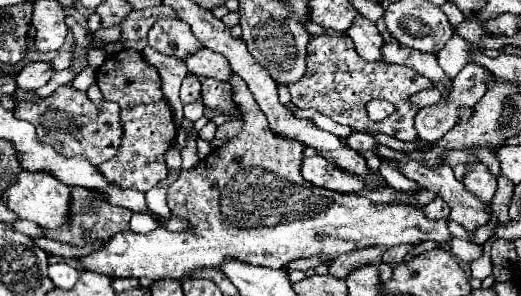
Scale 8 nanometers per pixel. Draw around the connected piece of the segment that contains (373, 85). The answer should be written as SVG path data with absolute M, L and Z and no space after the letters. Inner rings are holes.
M317 35L307 45L307 71L305 75L289 85L291 103L299 109L315 109L333 121L351 127L359 133L385 133L401 141L415 141L417 131L413 119L419 111L417 105L411 103L411 95L431 89L431 81L421 77L413 69L405 69L405 65L385 65L385 61L365 61L353 49L351 37L331 39L327 35ZM373 99L389 101L397 107L395 113L375 123L367 117L365 105Z

